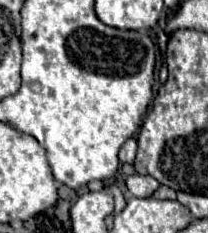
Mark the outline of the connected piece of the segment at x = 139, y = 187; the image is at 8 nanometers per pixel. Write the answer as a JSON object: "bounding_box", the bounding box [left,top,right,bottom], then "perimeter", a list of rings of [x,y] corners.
{"bounding_box":[127,173,159,197],"perimeter":[[[135,173],[135,175],[127,177],[127,191],[133,197],[151,197],[157,187],[159,187],[159,183],[153,177],[149,177],[149,175]]]}

